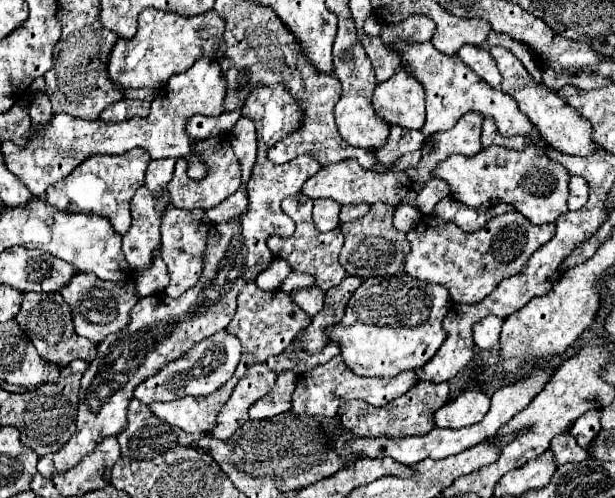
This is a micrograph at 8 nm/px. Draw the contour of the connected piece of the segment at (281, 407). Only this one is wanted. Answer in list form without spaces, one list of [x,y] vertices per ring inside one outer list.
[[[281,373],[275,381],[275,387],[257,403],[251,405],[249,417],[251,419],[269,419],[273,415],[285,413],[291,409],[291,395],[295,389],[297,375],[293,373]]]

